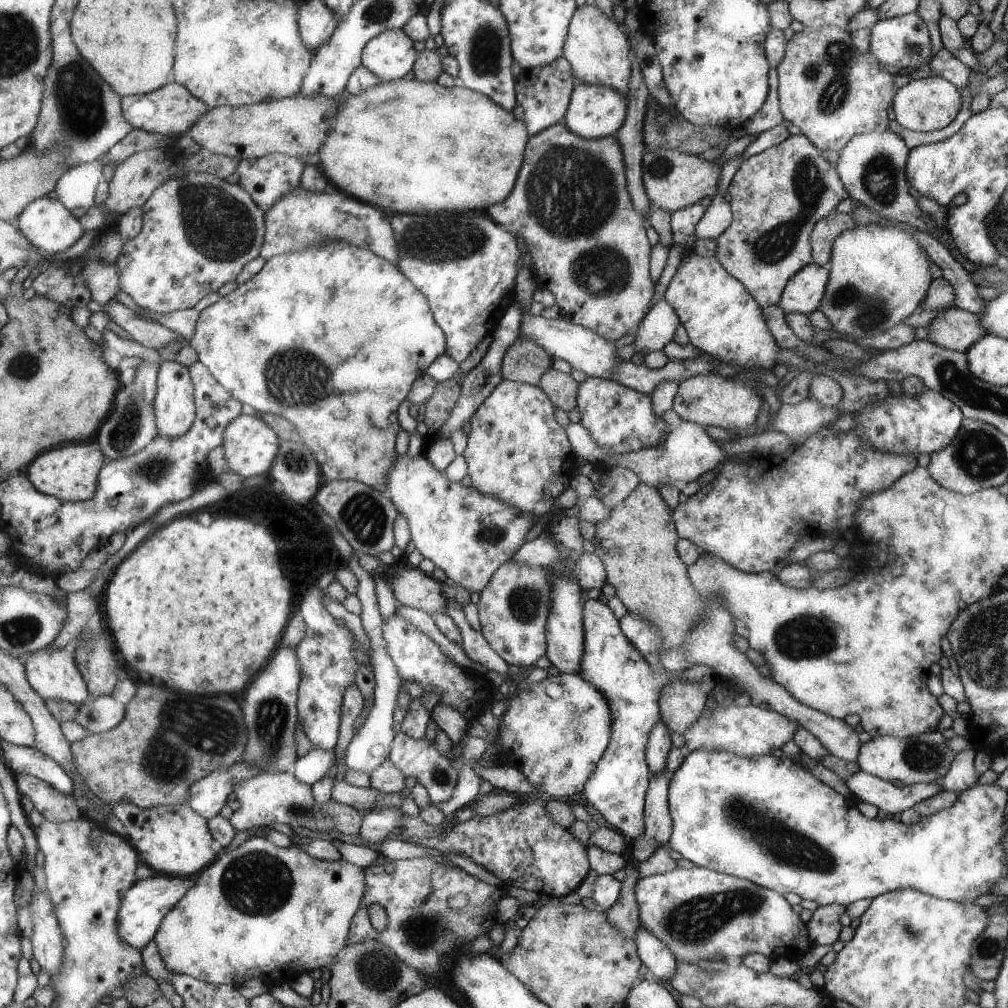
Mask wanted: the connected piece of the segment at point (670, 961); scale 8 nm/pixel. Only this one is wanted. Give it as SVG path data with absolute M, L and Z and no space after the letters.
M641 924L636 930L633 941L637 946L639 958L648 968L648 971L664 984L668 984L675 972L677 961L671 954L668 946L665 946L657 937L647 932Z

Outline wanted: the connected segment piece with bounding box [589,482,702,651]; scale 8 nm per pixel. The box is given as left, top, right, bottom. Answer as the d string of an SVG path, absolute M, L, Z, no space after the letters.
M640 482L619 504L610 509L606 520L595 524L595 528L594 538L589 542L593 546L591 551L603 563L606 582L613 586L627 612L638 615L658 632L658 638L662 639L663 644L659 651L676 647L690 633L690 625L702 610L702 600L690 581L688 564L678 555L679 538L673 521L673 510L655 487Z

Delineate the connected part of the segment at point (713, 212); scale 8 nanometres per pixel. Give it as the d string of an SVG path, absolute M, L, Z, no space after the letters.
M722 189L711 197L703 216L695 223L694 236L697 239L714 239L723 232L732 219L729 202L722 198Z

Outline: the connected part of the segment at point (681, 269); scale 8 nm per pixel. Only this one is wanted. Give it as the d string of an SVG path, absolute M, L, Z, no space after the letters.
M685 252L664 292L664 299L673 307L679 323L686 330L688 342L696 349L705 350L707 355L717 361L745 368L771 368L777 361L780 348L765 324L762 308L739 281L727 274L717 257L702 257L695 252Z

